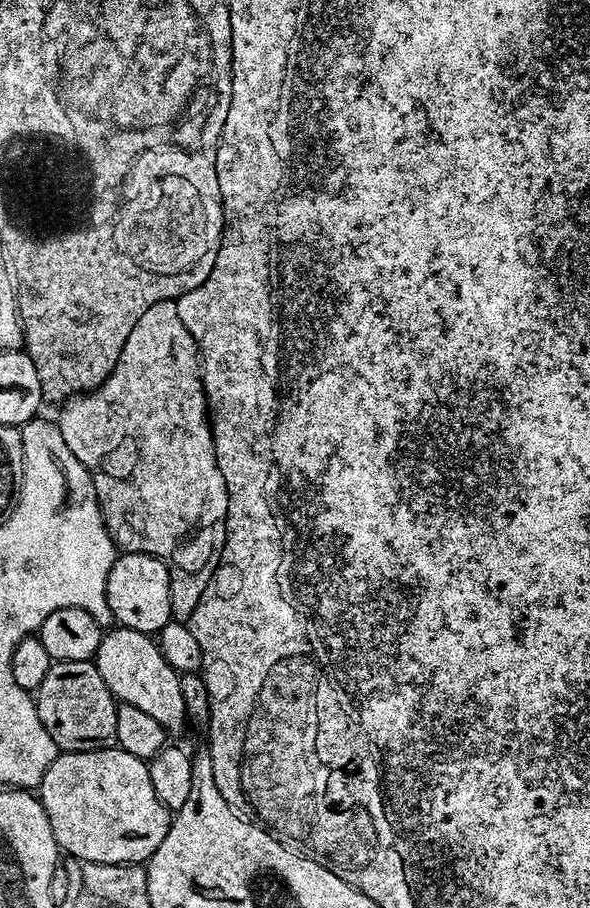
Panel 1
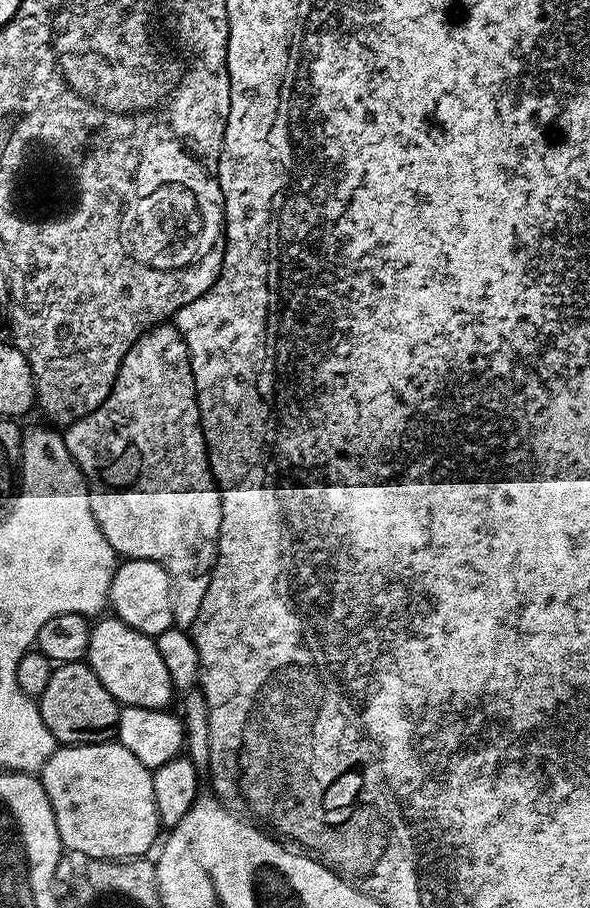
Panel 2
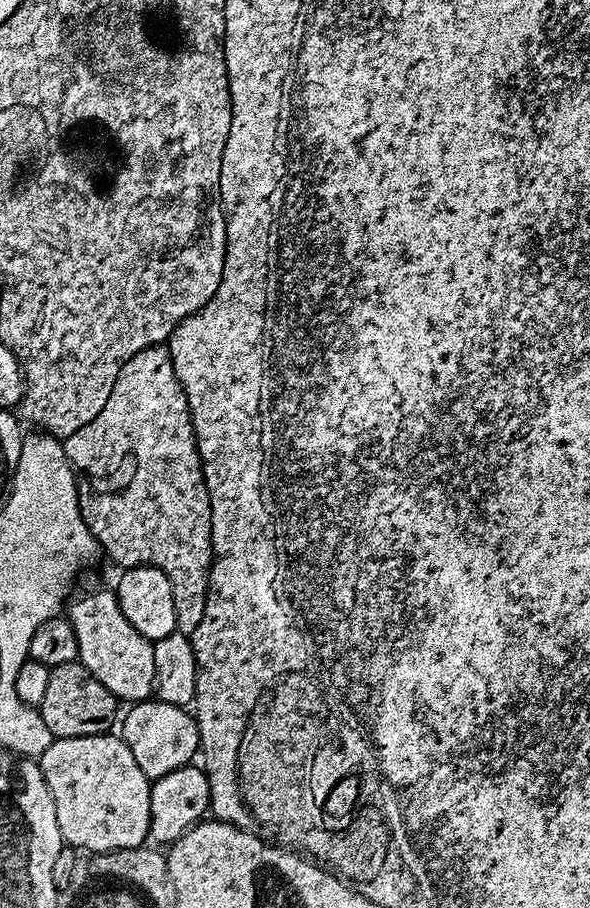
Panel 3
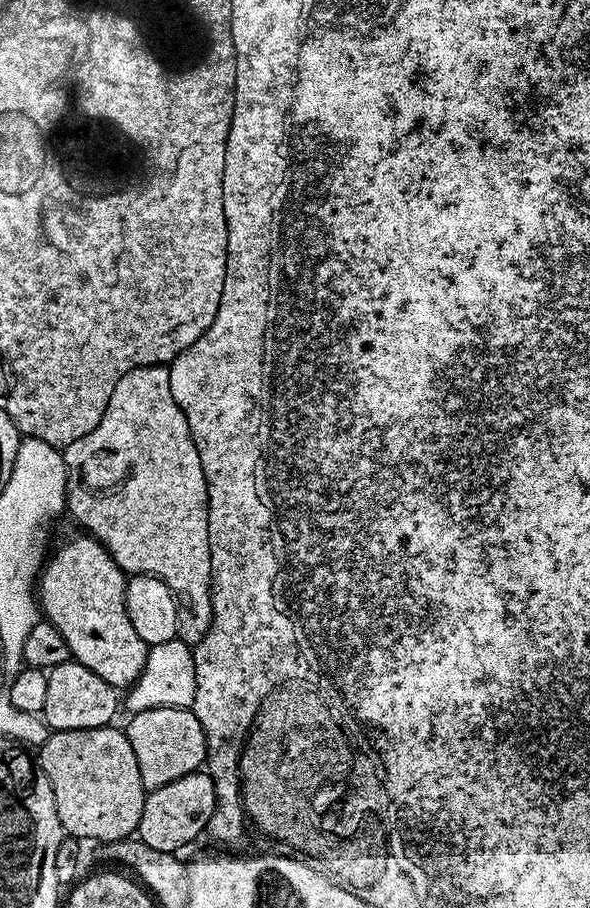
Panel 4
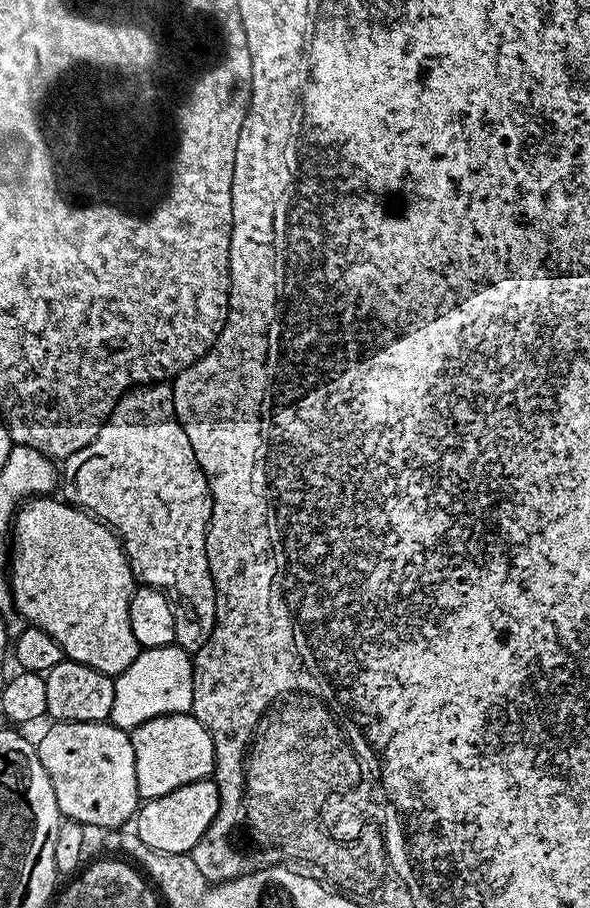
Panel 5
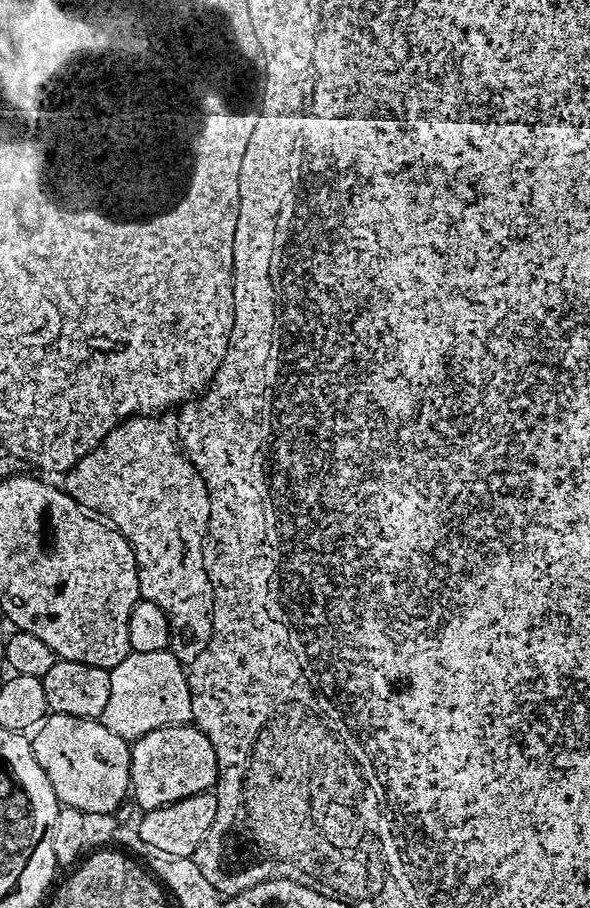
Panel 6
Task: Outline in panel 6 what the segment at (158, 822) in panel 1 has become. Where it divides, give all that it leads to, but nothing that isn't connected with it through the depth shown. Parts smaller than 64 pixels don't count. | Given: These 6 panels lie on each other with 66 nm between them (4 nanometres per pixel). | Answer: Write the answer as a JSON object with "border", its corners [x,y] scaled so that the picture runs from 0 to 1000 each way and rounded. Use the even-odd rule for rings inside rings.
{"border":[[[90,784],[68,794],[51,814],[58,835],[64,835],[64,844],[71,844],[78,857],[85,857],[85,866],[92,866],[92,874],[103,887],[125,889],[158,901],[193,893],[210,877],[214,881],[224,861],[224,825],[219,816],[193,808],[193,804],[169,793]]]}

